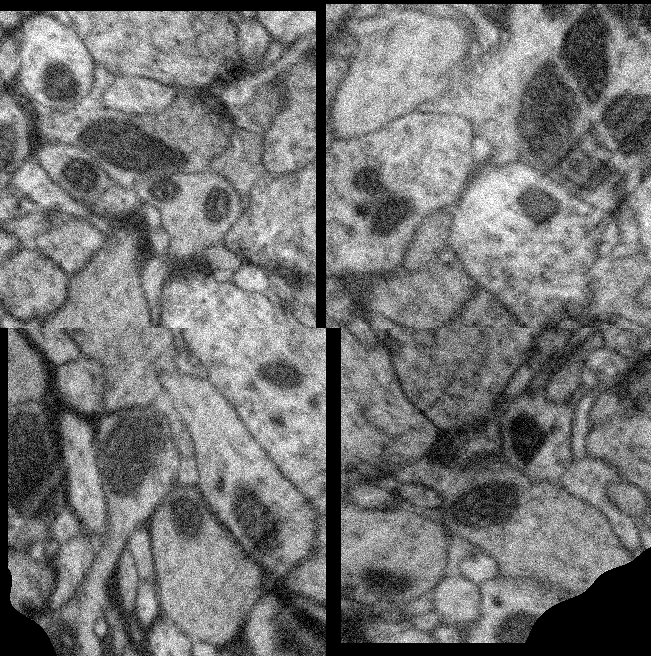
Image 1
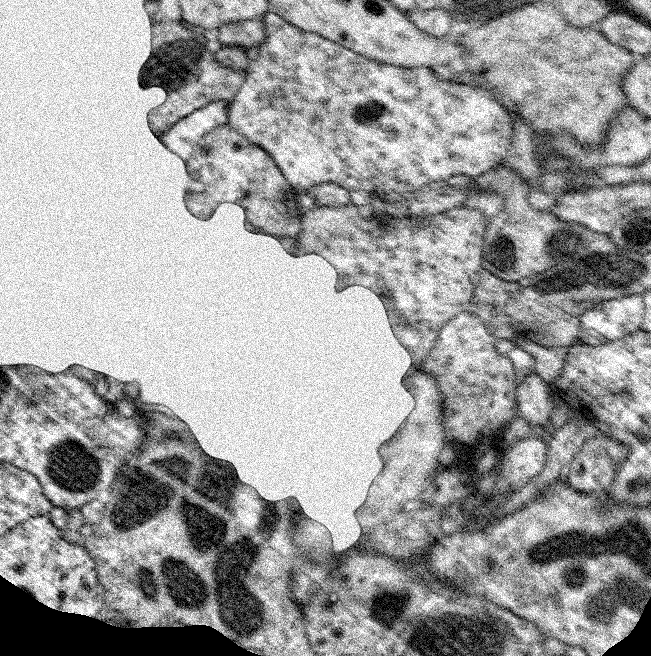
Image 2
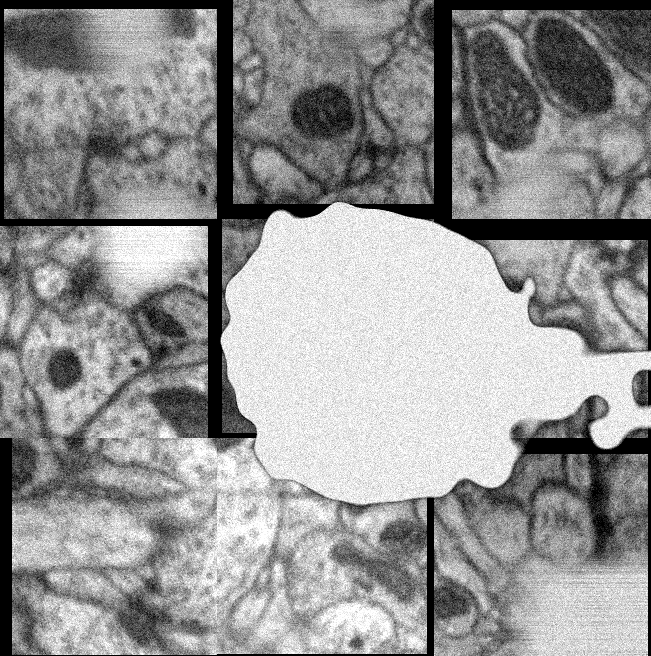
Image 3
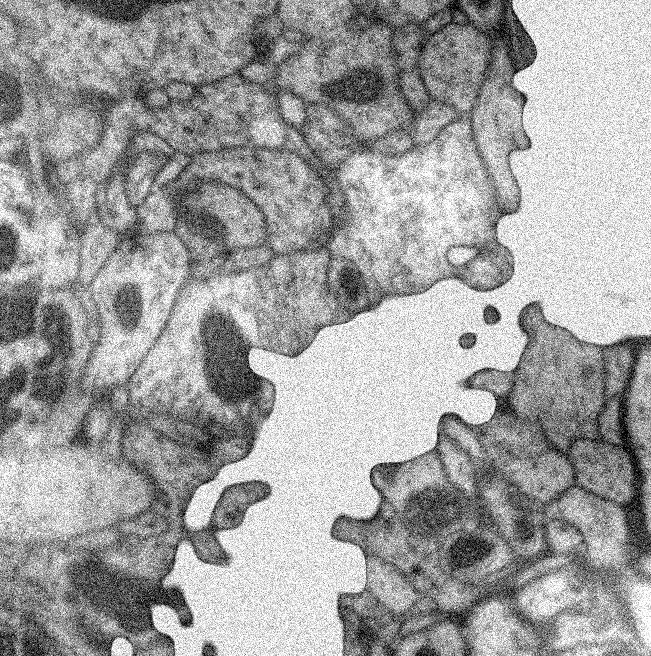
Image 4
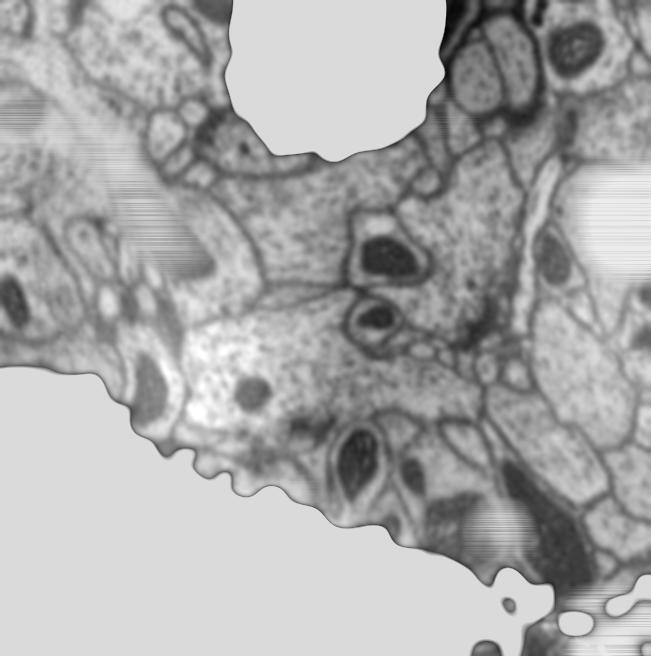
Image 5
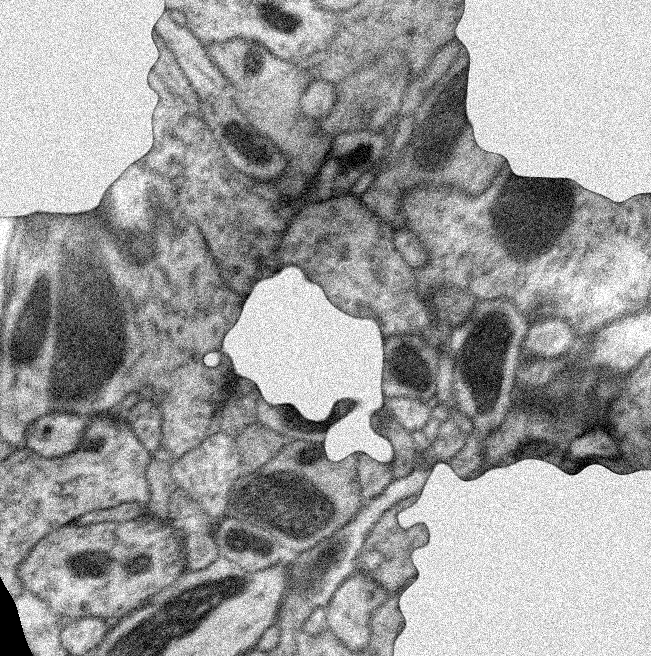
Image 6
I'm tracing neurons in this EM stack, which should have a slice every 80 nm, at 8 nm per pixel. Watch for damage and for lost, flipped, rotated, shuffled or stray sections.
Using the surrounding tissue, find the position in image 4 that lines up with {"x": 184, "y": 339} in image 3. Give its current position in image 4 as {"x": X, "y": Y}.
{"x": 231, "y": 247}

